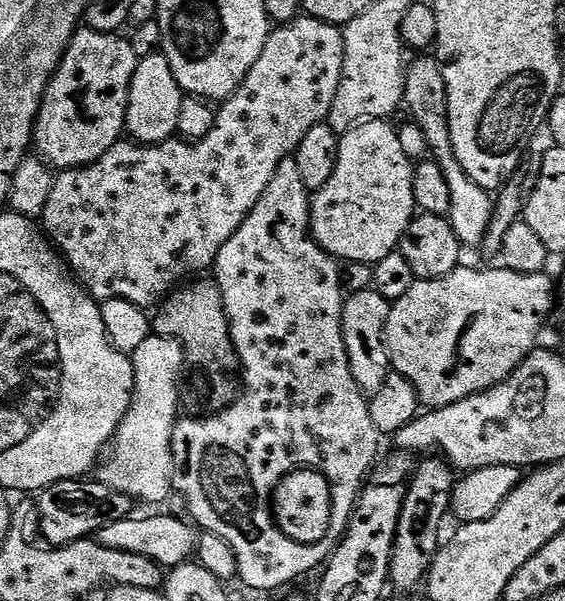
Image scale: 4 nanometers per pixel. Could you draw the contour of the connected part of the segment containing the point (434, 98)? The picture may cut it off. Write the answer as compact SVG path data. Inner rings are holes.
M431 55L416 57L419 58L412 65L410 62L404 72L402 104L411 112L410 120L425 133L430 156L441 167L441 171L445 171L445 183L449 183L449 199L451 200L449 220L460 245L482 246L485 231L489 231L489 219L493 215L495 202L488 190L477 187L477 183L473 183L473 179L465 175L461 163L457 163L457 155L453 155L453 139L449 135L447 88L444 76L441 75L439 62Z

